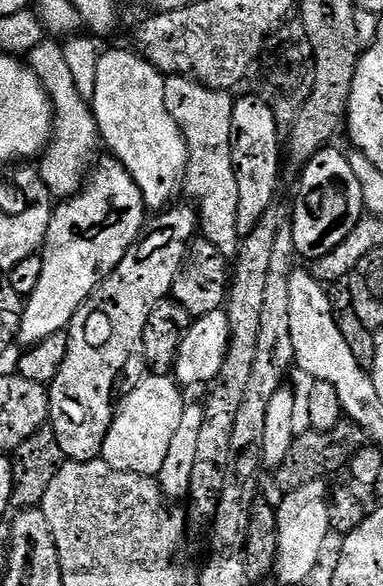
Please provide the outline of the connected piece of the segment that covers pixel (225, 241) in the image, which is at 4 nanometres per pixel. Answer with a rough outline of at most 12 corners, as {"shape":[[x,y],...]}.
{"shape":[[168,76],[203,239],[240,250],[233,97]]}

